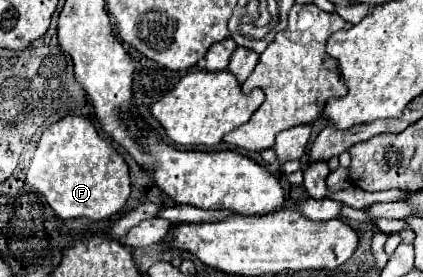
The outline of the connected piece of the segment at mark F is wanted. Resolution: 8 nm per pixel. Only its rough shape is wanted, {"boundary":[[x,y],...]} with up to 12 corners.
{"boundary":[[68,115],[42,133],[26,179],[60,219],[106,219],[128,165]]}

